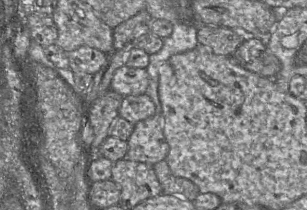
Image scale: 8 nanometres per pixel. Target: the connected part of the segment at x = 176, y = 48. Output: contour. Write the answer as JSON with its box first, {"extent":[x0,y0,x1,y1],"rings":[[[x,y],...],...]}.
{"extent":[146,22,197,114],"rings":[[[174,22],[172,33],[163,39],[161,50],[149,55],[149,63],[146,68],[149,75],[149,86],[146,94],[153,101],[156,114],[162,113],[161,102],[158,95],[158,69],[160,65],[171,56],[191,51],[197,45],[197,25],[193,22]]]}

